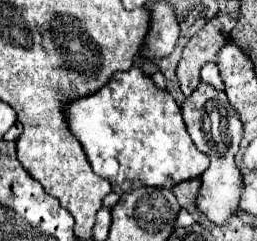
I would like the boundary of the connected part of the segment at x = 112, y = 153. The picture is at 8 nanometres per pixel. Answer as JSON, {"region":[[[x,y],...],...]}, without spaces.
{"region":[[[137,67],[115,73],[95,95],[71,101],[67,121],[71,133],[81,141],[93,171],[111,185],[121,185],[123,191],[143,185],[173,189],[183,181],[199,179],[209,165],[207,155],[191,141],[175,99],[159,91],[151,77]]]}

